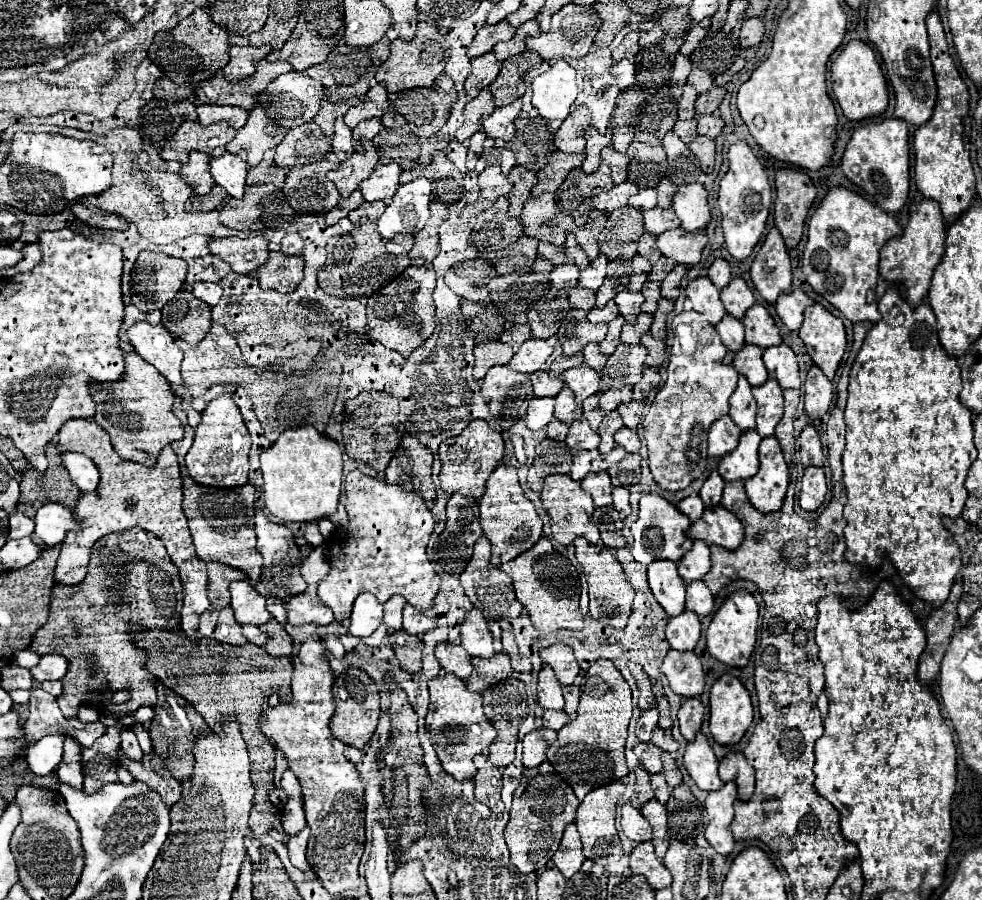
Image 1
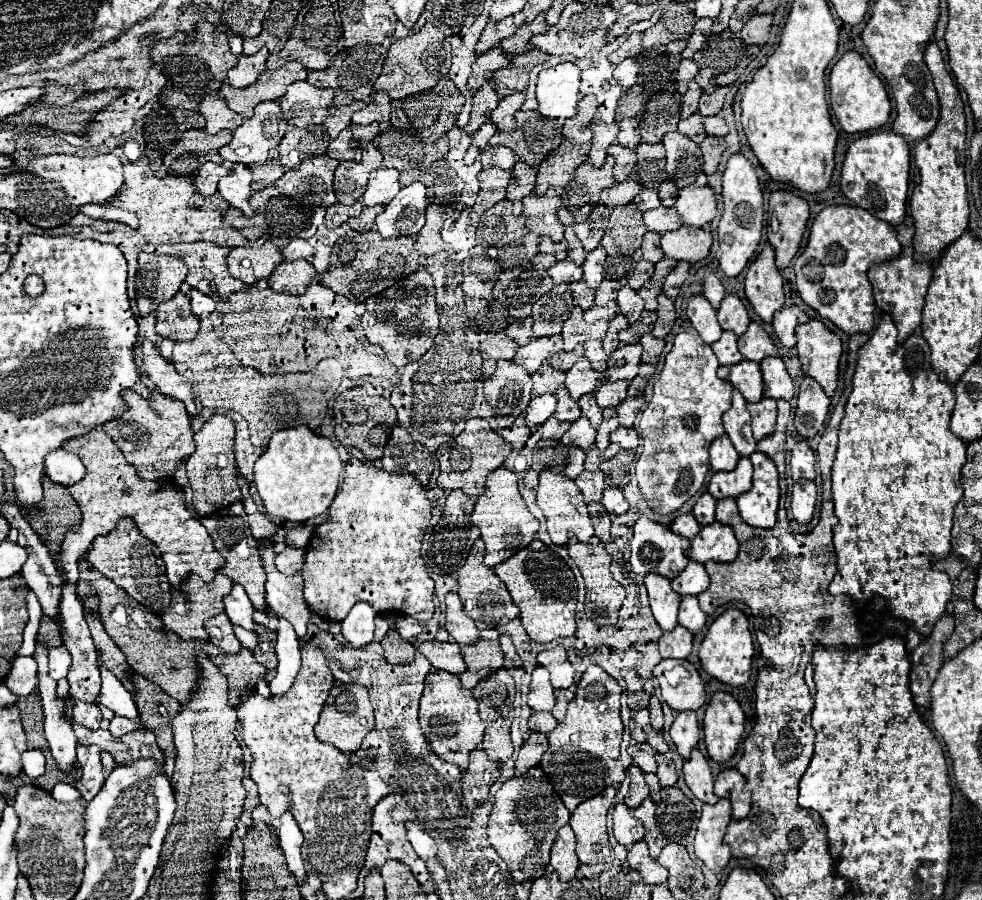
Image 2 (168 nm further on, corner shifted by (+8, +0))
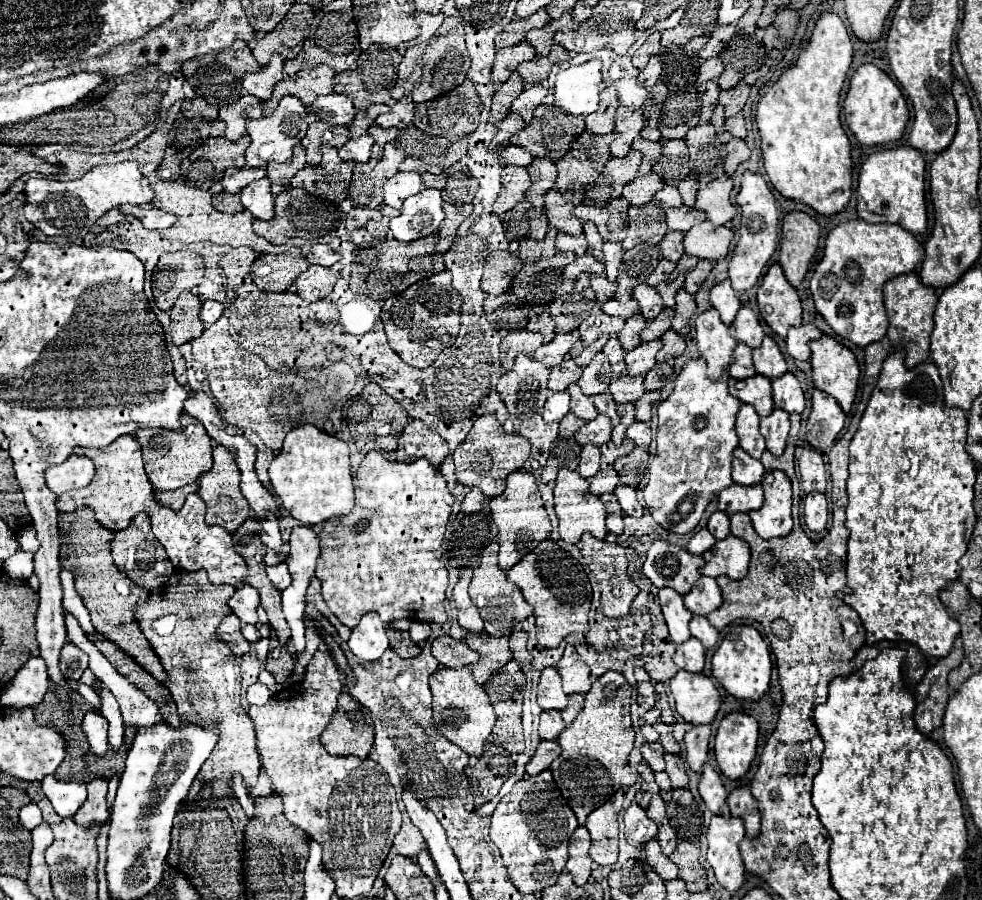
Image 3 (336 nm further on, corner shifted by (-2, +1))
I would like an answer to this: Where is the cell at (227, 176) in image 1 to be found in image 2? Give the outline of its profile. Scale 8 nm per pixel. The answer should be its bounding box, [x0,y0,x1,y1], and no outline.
[219,163,255,217]

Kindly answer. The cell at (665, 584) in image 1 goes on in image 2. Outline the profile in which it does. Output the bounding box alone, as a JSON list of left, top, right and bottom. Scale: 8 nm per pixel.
[645,575,681,631]

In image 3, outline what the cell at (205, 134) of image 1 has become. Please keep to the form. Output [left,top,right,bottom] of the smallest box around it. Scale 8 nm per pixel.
[181,136,249,190]

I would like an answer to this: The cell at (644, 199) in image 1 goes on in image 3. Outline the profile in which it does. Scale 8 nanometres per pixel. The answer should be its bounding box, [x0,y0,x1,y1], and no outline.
[653,186,683,208]

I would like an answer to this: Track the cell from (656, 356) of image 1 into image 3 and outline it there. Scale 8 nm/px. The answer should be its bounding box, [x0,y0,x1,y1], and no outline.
[657,330,685,362]

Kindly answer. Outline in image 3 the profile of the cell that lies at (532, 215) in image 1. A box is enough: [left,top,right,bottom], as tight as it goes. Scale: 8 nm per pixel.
[545,186,583,236]

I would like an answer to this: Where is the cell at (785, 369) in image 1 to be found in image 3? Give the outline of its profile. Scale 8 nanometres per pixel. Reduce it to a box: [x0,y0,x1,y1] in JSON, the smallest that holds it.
[773,372,805,414]

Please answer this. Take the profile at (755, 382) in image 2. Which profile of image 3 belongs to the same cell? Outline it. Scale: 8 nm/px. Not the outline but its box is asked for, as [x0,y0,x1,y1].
[729,374,773,416]

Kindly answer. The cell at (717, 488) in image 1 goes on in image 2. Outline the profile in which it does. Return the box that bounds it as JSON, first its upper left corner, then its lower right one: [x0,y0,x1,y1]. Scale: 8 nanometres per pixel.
[693,493,715,525]

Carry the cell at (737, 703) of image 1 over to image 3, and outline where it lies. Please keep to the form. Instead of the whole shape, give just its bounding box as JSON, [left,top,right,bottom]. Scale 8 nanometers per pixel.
[715,712,759,780]

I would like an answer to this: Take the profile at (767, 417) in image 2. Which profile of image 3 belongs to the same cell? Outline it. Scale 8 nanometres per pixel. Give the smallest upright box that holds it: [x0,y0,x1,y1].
[761,410,789,456]

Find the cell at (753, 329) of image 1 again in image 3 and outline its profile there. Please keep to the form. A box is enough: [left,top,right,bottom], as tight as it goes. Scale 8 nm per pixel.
[753,336,787,378]

